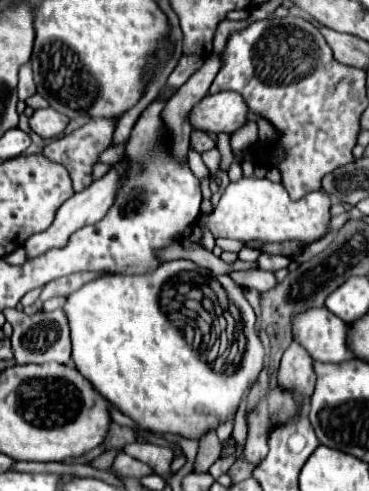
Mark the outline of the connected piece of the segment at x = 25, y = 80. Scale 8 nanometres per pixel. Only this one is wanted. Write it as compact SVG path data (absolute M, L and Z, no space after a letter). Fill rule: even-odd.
M26 65L22 67L20 71L20 83L18 83L18 95L22 101L26 101L28 97L32 97L36 93L36 85L34 85L34 79L32 79L32 67Z

